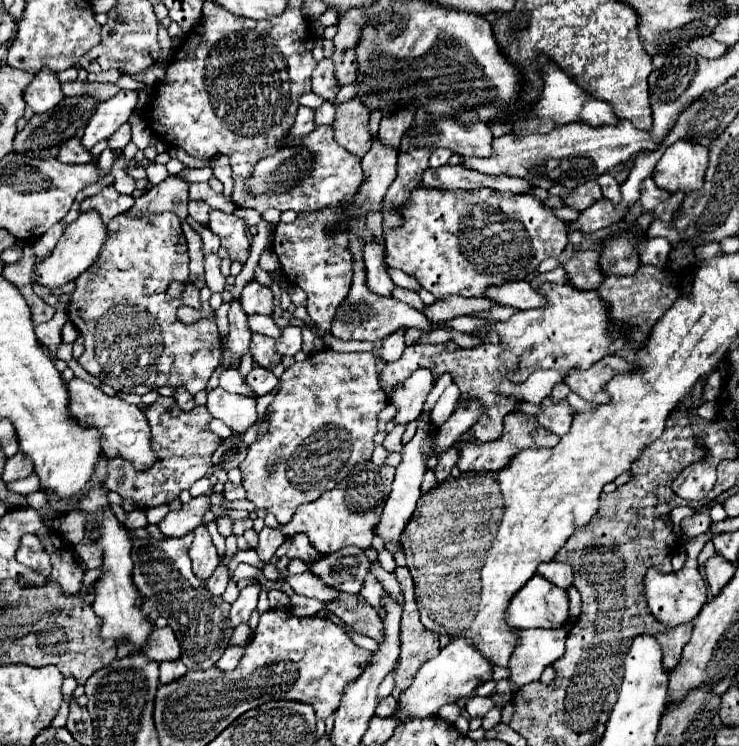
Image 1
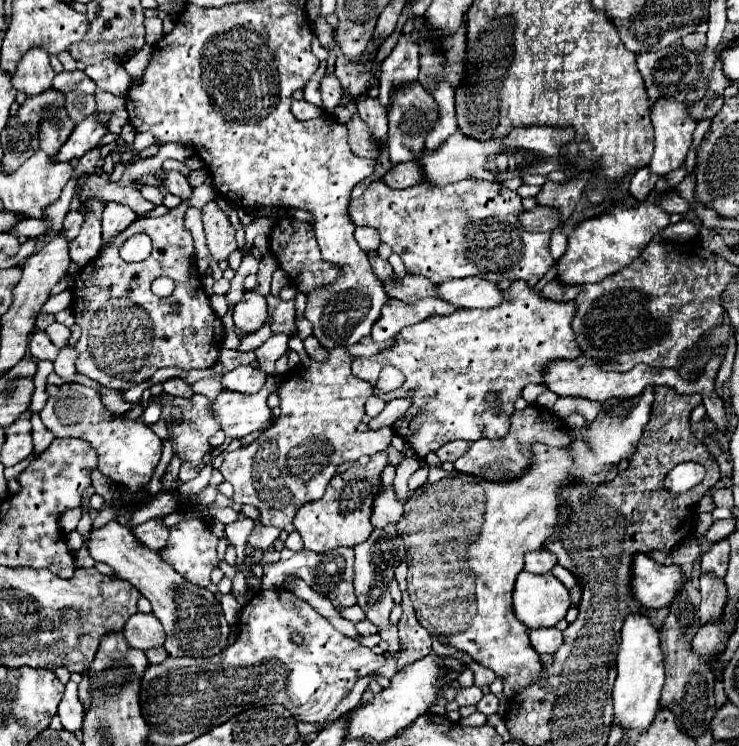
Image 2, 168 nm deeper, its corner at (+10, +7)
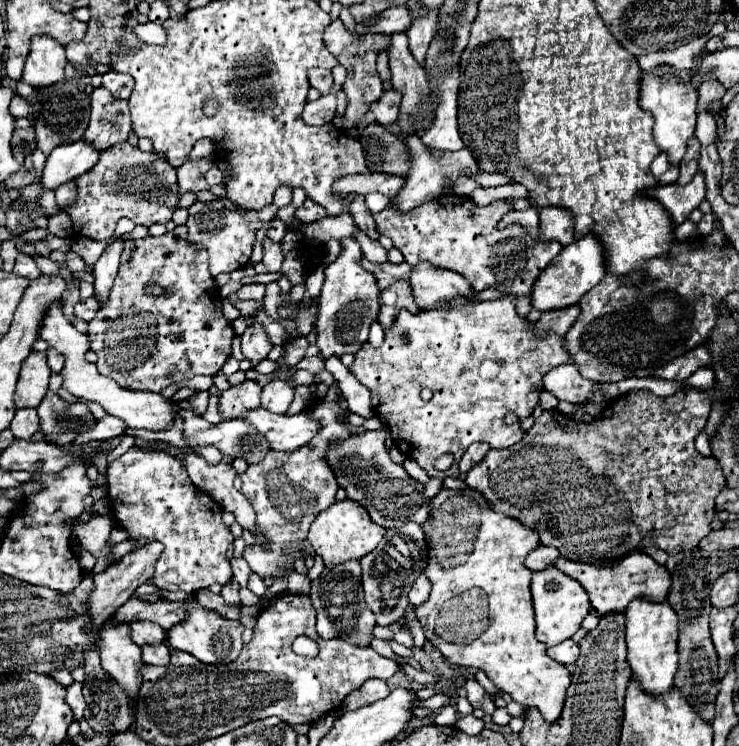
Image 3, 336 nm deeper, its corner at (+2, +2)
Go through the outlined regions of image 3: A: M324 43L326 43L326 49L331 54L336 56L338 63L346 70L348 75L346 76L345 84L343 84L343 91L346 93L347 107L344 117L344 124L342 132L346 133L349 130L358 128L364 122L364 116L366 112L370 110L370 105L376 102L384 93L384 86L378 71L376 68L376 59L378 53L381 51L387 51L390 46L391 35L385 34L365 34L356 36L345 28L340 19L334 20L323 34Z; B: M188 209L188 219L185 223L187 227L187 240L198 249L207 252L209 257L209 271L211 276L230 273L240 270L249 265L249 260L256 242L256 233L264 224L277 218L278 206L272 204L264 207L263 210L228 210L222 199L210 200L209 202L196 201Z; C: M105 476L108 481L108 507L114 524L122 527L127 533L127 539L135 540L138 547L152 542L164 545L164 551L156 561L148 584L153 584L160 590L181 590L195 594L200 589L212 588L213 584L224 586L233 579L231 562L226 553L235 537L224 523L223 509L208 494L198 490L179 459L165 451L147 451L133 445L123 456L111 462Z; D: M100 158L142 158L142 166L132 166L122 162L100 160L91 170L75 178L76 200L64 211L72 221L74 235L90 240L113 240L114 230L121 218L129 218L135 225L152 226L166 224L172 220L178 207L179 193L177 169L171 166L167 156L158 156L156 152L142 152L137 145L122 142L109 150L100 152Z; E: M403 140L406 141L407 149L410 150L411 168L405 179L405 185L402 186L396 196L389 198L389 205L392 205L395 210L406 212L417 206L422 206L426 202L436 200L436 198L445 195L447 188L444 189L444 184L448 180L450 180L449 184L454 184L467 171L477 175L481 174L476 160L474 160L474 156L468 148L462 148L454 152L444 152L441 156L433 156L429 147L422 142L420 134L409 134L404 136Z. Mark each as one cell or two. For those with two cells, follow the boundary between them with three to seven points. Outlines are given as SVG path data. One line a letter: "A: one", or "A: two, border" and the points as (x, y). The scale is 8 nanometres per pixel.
A: one
B: one
C: one
D: one
E: one

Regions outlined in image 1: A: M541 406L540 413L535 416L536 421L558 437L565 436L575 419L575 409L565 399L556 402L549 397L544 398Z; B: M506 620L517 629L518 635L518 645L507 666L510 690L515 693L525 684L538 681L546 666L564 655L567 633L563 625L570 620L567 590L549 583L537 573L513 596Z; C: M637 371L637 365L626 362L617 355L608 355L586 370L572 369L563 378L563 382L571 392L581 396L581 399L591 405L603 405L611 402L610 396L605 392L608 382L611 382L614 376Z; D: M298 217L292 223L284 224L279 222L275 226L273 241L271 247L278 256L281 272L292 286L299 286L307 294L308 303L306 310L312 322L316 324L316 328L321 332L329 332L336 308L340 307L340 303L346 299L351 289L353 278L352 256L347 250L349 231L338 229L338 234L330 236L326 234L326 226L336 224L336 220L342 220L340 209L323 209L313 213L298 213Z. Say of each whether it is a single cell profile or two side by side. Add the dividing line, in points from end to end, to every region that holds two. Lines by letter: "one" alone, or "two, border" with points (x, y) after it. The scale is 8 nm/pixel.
A: one
B: two, border (562, 627), (534, 627), (517, 630)
C: one
D: one

